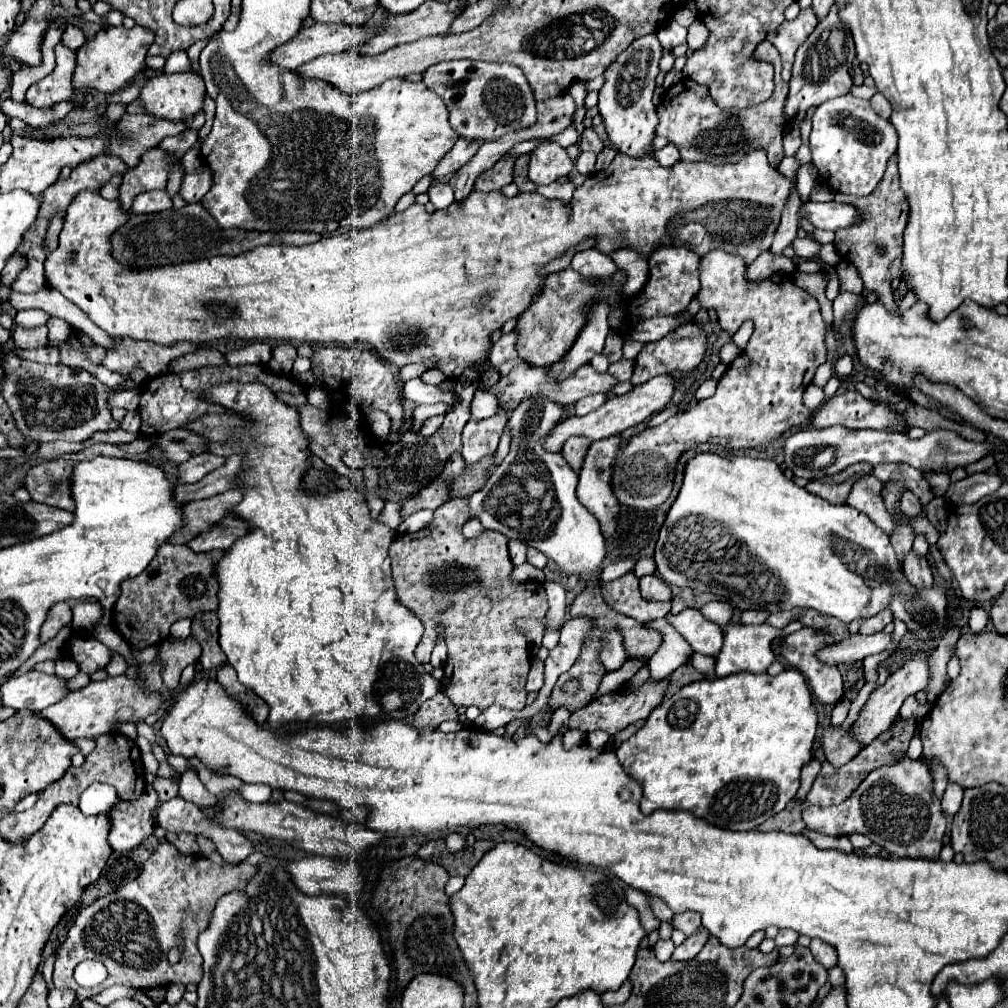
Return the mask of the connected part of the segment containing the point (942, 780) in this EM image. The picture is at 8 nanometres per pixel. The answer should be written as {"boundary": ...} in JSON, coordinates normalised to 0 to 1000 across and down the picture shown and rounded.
{"boundary":[[[934,759],[928,763],[926,775],[928,775],[928,789],[934,793],[936,787],[938,787],[938,781],[939,781],[939,767],[936,767],[936,761]]]}

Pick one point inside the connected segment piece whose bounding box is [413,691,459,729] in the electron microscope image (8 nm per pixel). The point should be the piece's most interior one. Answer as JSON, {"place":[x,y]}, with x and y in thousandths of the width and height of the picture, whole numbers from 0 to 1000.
{"place":[429,707]}

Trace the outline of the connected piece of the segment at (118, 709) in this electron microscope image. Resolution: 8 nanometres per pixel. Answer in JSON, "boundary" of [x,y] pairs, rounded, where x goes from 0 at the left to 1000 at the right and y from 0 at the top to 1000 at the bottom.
{"boundary":[[[118,670],[118,672],[106,672],[104,676],[98,676],[98,678],[88,678],[82,684],[70,686],[61,695],[39,705],[37,709],[49,715],[66,735],[76,731],[92,733],[98,727],[112,725],[116,715],[132,715],[132,717],[142,715],[146,709],[158,703],[158,695],[160,691],[156,688],[144,688],[140,674],[126,674],[124,670]]]}

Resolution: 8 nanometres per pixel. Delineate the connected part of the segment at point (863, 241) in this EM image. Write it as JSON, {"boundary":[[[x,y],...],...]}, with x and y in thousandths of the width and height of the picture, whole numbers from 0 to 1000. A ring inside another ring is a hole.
{"boundary":[[[886,154],[882,158],[880,172],[876,174],[876,178],[872,180],[872,184],[868,186],[868,189],[864,193],[860,193],[860,195],[838,195],[836,191],[830,191],[828,199],[842,201],[852,209],[850,223],[828,229],[826,242],[830,251],[834,253],[834,257],[838,257],[838,259],[842,259],[850,265],[852,273],[856,275],[860,289],[870,289],[872,297],[876,297],[876,301],[882,307],[888,307],[890,301],[886,301],[884,279],[898,273],[896,265],[894,265],[894,257],[896,257],[896,231],[898,231],[900,217],[902,217],[902,201],[900,201],[898,191],[892,186],[890,156]],[[870,241],[878,243],[878,251],[870,249]]]}

